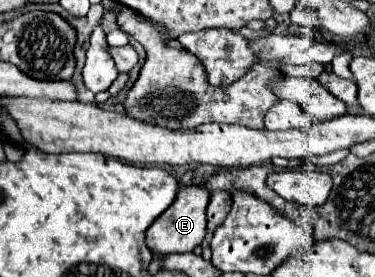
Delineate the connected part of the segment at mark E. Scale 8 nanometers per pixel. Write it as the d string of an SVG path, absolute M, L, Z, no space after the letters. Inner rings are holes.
M187 185L181 187L175 201L171 203L171 209L163 213L163 217L157 217L153 225L147 229L147 247L153 249L153 253L187 253L193 251L205 237L205 207L209 203L209 191L201 185Z

